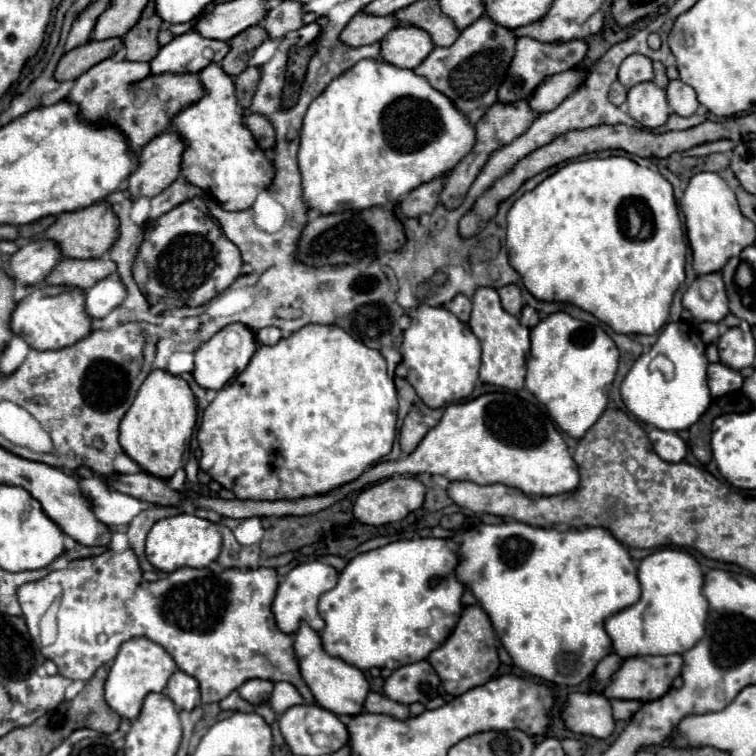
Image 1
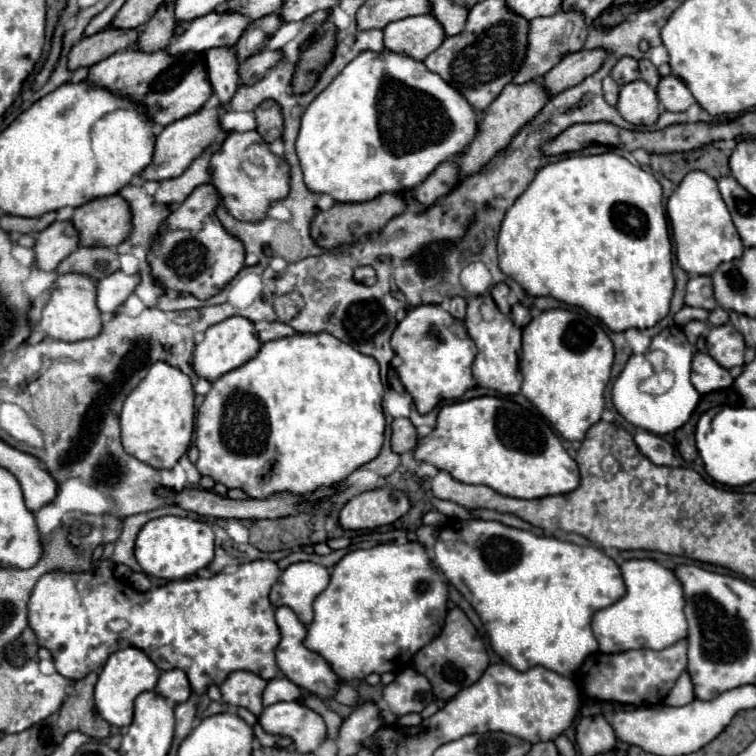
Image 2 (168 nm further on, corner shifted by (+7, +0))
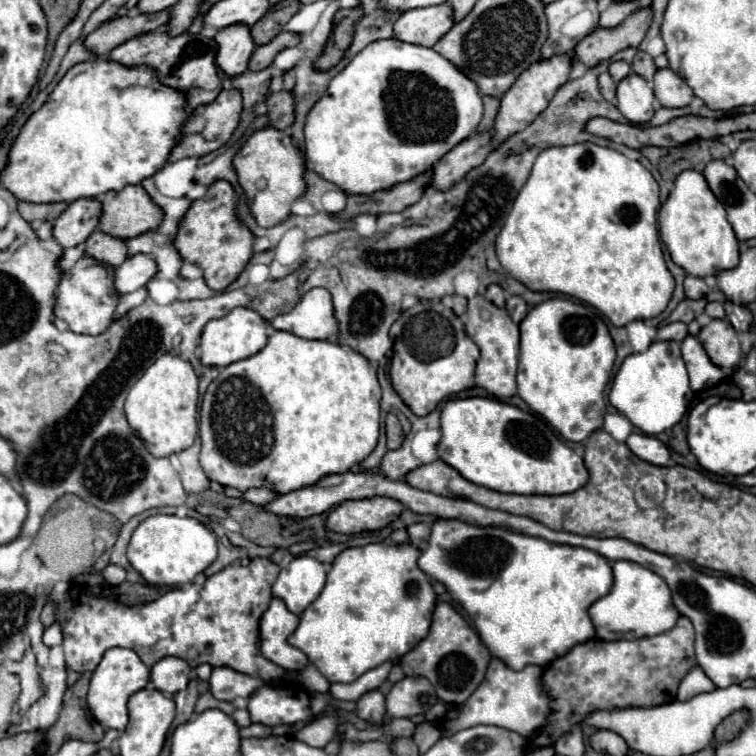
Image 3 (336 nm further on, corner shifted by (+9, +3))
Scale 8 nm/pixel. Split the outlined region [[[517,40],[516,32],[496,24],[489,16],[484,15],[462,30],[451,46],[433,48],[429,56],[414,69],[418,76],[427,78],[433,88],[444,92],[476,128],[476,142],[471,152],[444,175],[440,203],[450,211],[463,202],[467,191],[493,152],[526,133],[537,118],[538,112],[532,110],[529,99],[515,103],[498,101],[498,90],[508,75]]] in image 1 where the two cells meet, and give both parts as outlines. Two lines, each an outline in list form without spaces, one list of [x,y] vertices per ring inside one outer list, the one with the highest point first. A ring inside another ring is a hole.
[[[484,15],[462,30],[451,46],[433,48],[414,71],[418,76],[427,78],[433,88],[444,92],[455,107],[475,125],[489,107],[498,101],[498,90],[508,75],[517,40],[516,32],[496,24]]]
[[[529,99],[518,100],[515,103],[497,101],[491,105],[487,113],[474,125],[476,128],[476,142],[471,152],[468,156],[464,156],[453,170],[444,175],[444,188],[440,194],[440,203],[450,211],[459,207],[467,191],[470,190],[470,186],[475,182],[477,175],[481,173],[493,152],[510,144],[517,136],[526,133],[537,115],[538,112],[532,110],[531,105],[529,105]]]

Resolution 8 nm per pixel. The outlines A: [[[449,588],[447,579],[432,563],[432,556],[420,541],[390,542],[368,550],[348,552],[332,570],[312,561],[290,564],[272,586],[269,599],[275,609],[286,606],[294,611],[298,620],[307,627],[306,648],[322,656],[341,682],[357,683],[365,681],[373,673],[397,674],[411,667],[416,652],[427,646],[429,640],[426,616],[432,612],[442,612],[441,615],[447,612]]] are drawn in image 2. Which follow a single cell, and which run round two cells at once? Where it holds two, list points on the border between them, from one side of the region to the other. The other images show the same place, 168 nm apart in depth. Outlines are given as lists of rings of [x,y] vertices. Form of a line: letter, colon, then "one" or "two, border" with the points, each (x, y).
A: two, border (330, 570), (327, 585), (313, 600), (313, 618), (308, 626)

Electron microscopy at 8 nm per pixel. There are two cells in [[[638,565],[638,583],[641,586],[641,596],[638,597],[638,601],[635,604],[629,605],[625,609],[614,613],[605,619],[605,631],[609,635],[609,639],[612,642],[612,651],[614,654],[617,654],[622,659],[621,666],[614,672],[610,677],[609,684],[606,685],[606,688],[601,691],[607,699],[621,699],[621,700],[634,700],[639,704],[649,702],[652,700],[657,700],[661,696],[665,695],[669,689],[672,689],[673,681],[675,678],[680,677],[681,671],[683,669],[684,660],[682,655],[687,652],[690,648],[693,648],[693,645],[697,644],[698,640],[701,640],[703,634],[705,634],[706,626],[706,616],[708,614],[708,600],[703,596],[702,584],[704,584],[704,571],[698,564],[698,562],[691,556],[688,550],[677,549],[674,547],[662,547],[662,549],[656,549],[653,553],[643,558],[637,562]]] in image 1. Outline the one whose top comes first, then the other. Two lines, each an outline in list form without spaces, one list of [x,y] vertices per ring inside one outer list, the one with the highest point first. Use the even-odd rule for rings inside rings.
[[[662,547],[637,562],[641,596],[635,604],[605,619],[612,651],[621,659],[633,656],[683,655],[705,634],[708,600],[703,596],[704,571],[688,550]]]
[[[680,654],[633,656],[622,659],[621,666],[611,675],[609,684],[601,693],[607,699],[634,700],[639,704],[657,700],[673,688],[673,681],[680,677],[683,665],[684,660]]]

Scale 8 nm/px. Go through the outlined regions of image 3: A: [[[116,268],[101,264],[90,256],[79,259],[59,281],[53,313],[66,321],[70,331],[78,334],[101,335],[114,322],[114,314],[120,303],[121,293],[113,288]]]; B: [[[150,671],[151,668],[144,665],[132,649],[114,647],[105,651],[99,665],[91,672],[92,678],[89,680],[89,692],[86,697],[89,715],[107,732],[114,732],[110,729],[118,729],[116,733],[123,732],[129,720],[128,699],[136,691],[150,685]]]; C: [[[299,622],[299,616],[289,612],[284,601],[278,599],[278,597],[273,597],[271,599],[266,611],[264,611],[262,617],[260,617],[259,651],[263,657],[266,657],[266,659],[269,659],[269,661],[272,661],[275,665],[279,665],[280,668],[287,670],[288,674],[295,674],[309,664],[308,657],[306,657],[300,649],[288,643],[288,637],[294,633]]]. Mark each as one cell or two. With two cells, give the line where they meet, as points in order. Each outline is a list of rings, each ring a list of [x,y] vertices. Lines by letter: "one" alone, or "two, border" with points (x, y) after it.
A: one
B: one
C: one

